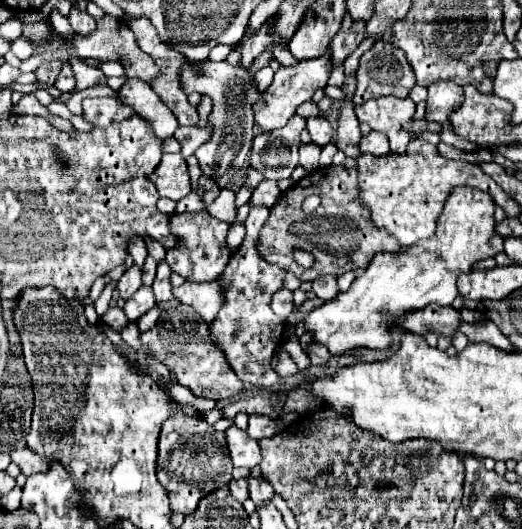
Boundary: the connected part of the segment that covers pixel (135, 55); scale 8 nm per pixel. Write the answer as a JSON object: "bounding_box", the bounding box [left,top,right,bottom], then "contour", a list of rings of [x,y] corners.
{"bounding_box":[74,16,158,82],"contour":[[[104,16],[102,20],[98,20],[98,28],[92,36],[76,36],[74,48],[76,54],[82,58],[104,58],[104,60],[120,62],[128,78],[140,78],[144,82],[152,82],[154,78],[158,78],[158,66],[154,64],[154,60],[146,52],[142,54],[142,50],[134,40],[132,30],[114,16]]]}

